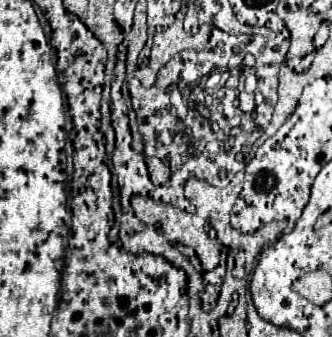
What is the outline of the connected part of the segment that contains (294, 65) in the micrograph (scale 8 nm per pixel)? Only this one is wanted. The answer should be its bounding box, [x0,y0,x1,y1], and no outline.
[289,54,314,72]

